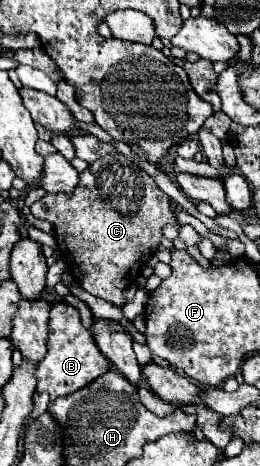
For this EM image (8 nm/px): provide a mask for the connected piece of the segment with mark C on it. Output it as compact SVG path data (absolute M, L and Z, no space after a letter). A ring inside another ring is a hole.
M117 155L117 159L107 157L103 161L95 161L81 175L77 189L71 195L53 195L47 193L41 201L31 205L31 213L37 219L47 219L55 225L55 239L61 251L61 259L67 265L67 271L73 279L91 295L101 297L113 305L125 303L125 289L135 283L143 265L153 257L161 243L161 231L167 225L179 225L175 211L171 211L171 199L157 187L151 175L137 167L135 161L125 155Z

